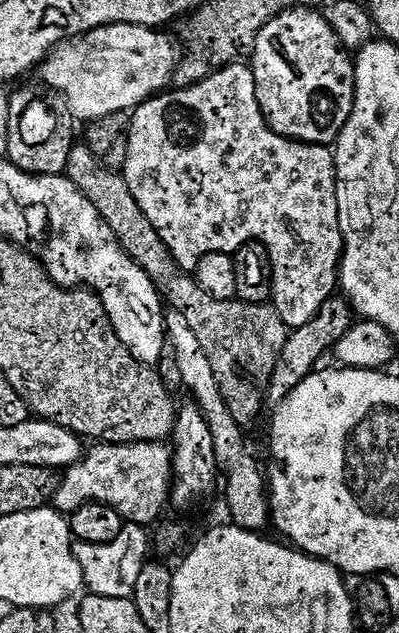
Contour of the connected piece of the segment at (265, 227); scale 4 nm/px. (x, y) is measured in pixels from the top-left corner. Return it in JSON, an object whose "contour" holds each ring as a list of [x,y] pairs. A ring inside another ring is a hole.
{"contour":[[[248,64],[223,66],[206,80],[184,90],[173,89],[171,92],[153,96],[147,102],[131,111],[132,126],[129,129],[129,151],[126,152],[122,169],[126,184],[130,188],[130,196],[138,200],[138,208],[146,212],[146,220],[154,224],[154,232],[162,236],[162,240],[170,248],[170,256],[184,270],[195,271],[202,256],[210,256],[210,252],[222,252],[233,255],[248,243],[260,243],[270,252],[270,264],[274,268],[276,289],[271,305],[276,307],[278,316],[287,324],[289,331],[302,328],[306,320],[314,320],[318,308],[326,304],[337,293],[340,280],[340,261],[344,259],[344,237],[340,231],[338,214],[338,184],[336,183],[336,155],[327,146],[311,146],[309,142],[293,142],[291,138],[283,138],[269,128],[264,113],[260,111],[258,96],[254,88],[252,67]]]}

